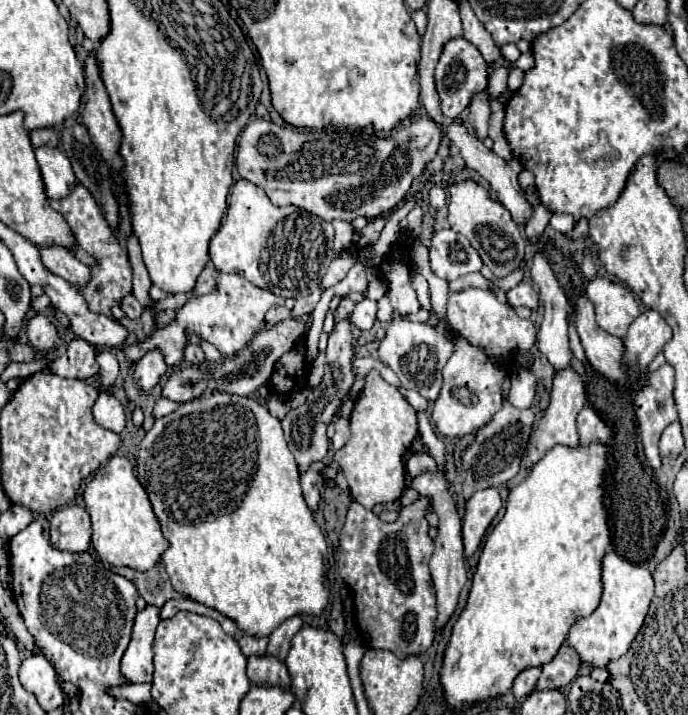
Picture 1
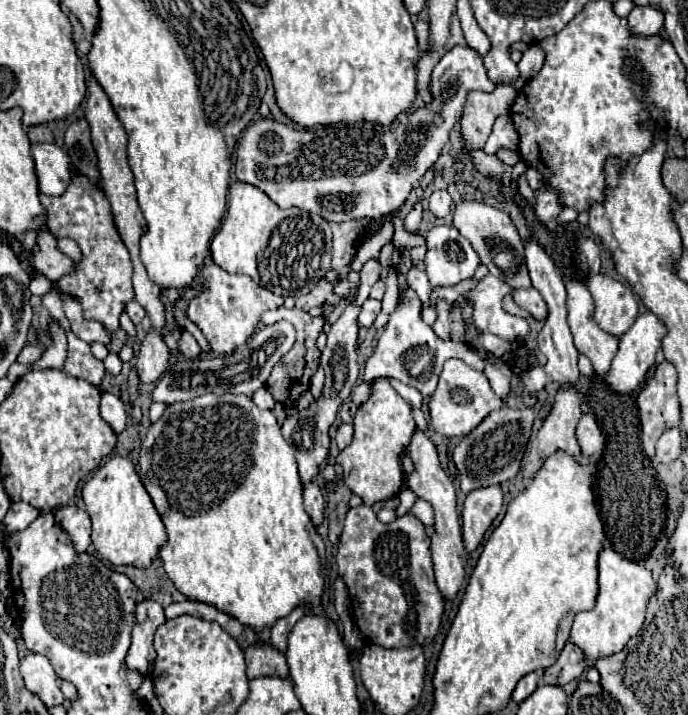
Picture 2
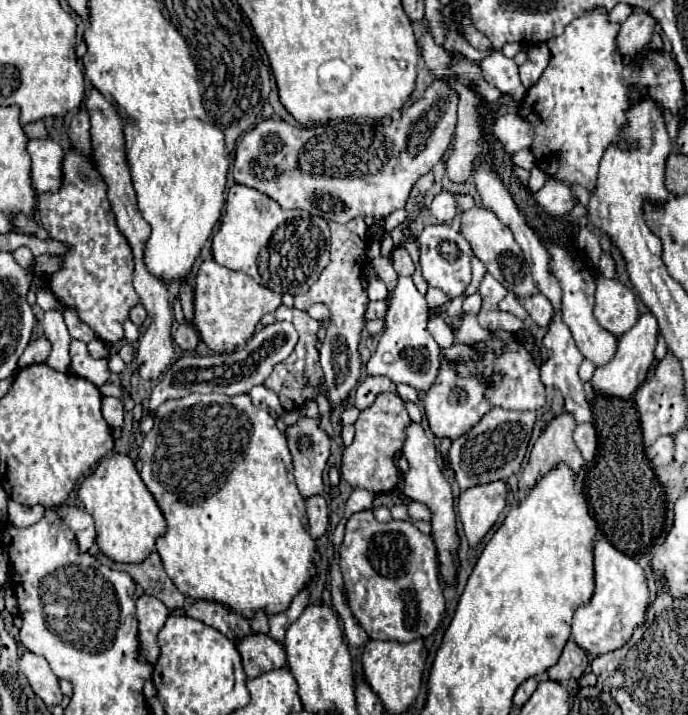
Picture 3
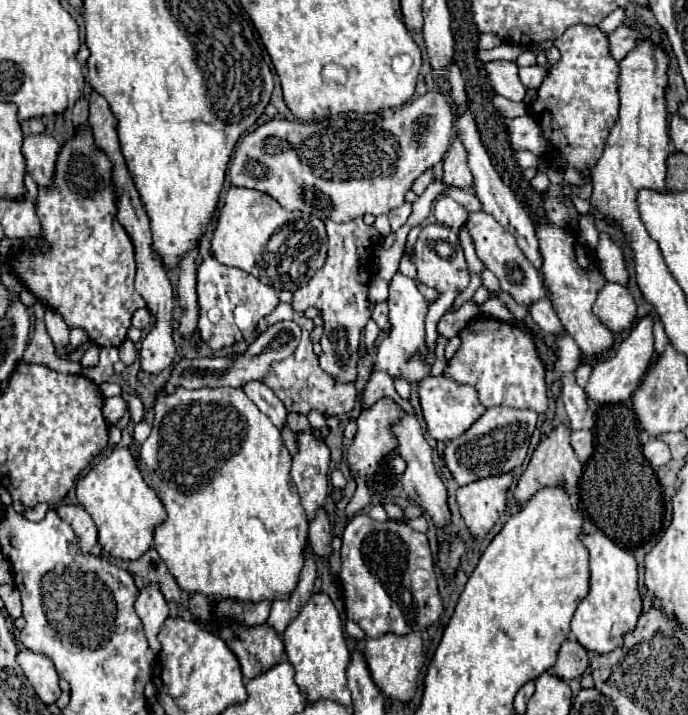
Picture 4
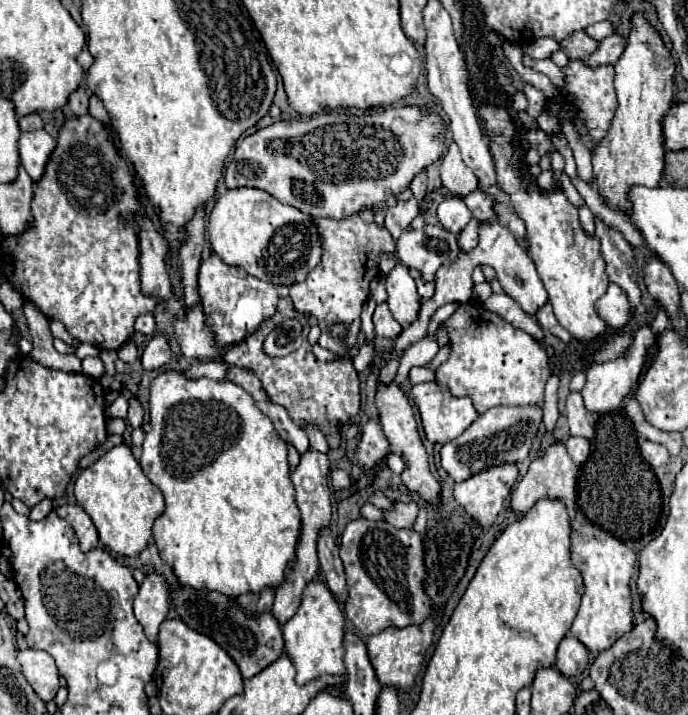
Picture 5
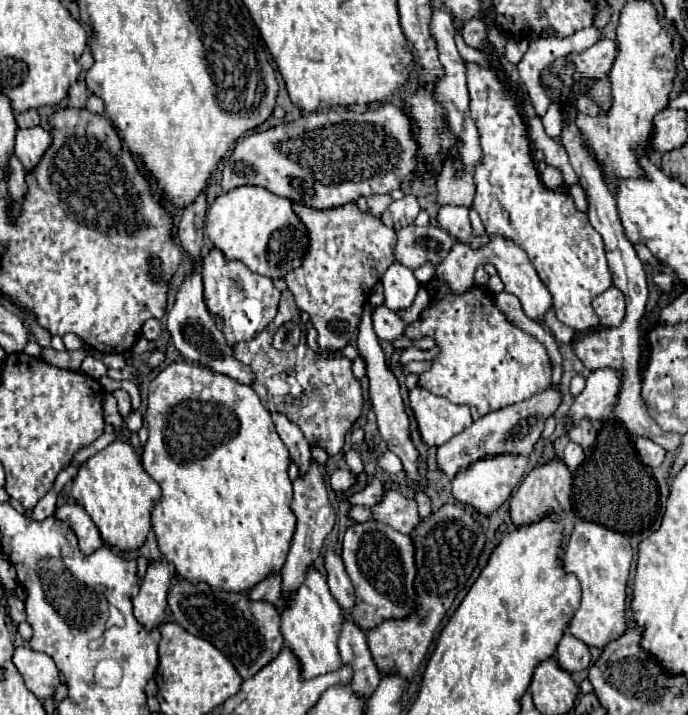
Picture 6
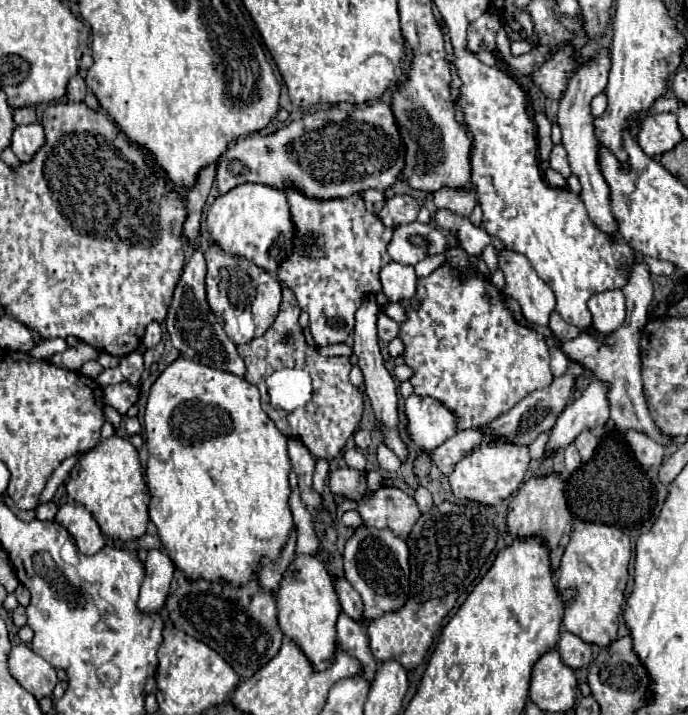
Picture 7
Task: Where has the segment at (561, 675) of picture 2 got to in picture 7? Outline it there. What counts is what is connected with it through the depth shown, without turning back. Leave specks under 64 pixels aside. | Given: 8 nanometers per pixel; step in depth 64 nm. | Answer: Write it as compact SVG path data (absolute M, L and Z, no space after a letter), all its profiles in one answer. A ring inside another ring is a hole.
M570 632L562 634L556 650L558 650L562 662L566 666L570 666L572 670L586 668L590 664L590 660L592 660L592 648L584 640L580 640L578 636L574 636Z

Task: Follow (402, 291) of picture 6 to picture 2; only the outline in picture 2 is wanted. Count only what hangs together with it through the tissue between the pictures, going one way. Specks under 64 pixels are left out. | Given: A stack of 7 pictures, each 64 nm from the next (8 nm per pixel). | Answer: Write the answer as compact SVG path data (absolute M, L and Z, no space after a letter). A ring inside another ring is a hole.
M410 288L404 290L400 296L400 304L392 312L392 316L378 340L378 346L374 348L374 356L370 356L366 362L362 382L370 382L376 376L392 376L392 378L398 378L400 382L404 382L406 386L420 390L422 396L430 398L436 390L438 376L448 358L462 358L476 370L482 370L486 366L486 354L480 354L470 344L466 346L464 342L438 338L434 334L432 326L422 322L420 310L422 310L422 302L418 300L416 292Z

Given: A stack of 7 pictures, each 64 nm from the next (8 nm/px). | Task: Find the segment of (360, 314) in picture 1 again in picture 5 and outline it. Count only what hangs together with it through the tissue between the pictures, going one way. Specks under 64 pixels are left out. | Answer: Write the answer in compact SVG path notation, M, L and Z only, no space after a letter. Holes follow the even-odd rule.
M378 304L376 306L374 326L376 326L378 336L386 336L386 338L400 336L400 324L396 324L396 320L392 320L392 314L388 312L388 304Z

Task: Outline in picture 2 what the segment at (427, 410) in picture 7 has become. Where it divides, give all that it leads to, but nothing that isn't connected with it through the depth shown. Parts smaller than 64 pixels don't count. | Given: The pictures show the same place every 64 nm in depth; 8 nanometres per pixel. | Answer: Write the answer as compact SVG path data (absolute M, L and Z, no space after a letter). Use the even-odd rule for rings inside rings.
M450 358L444 364L438 388L436 388L428 408L430 408L434 430L438 434L442 434L442 436L452 438L452 436L470 434L492 410L500 410L502 408L502 400L494 394L494 390L492 390L492 386L490 386L490 382L488 382L484 372L474 370L464 360Z

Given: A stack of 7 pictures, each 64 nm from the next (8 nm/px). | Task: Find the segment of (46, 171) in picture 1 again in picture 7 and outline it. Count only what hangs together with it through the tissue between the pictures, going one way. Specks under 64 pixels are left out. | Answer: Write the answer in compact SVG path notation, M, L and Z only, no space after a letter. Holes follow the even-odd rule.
M26 124L14 128L10 148L20 162L30 162L32 156L44 146L44 142L46 142L44 128L40 124Z

